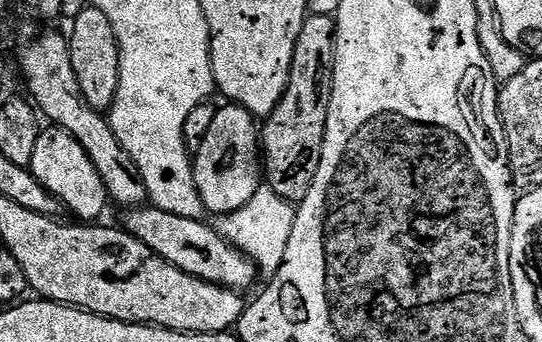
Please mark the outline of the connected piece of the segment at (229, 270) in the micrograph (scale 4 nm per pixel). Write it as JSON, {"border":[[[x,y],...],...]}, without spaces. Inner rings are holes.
{"border":[[[150,203],[142,207],[128,208],[124,213],[127,214],[124,215],[121,225],[125,232],[145,243],[145,247],[165,259],[165,263],[173,263],[173,267],[185,271],[185,275],[193,275],[202,281],[240,291],[247,291],[255,277],[257,278],[255,262],[229,244],[214,224],[206,225],[206,220],[185,219],[185,215],[169,215],[169,211],[156,209]]]}

